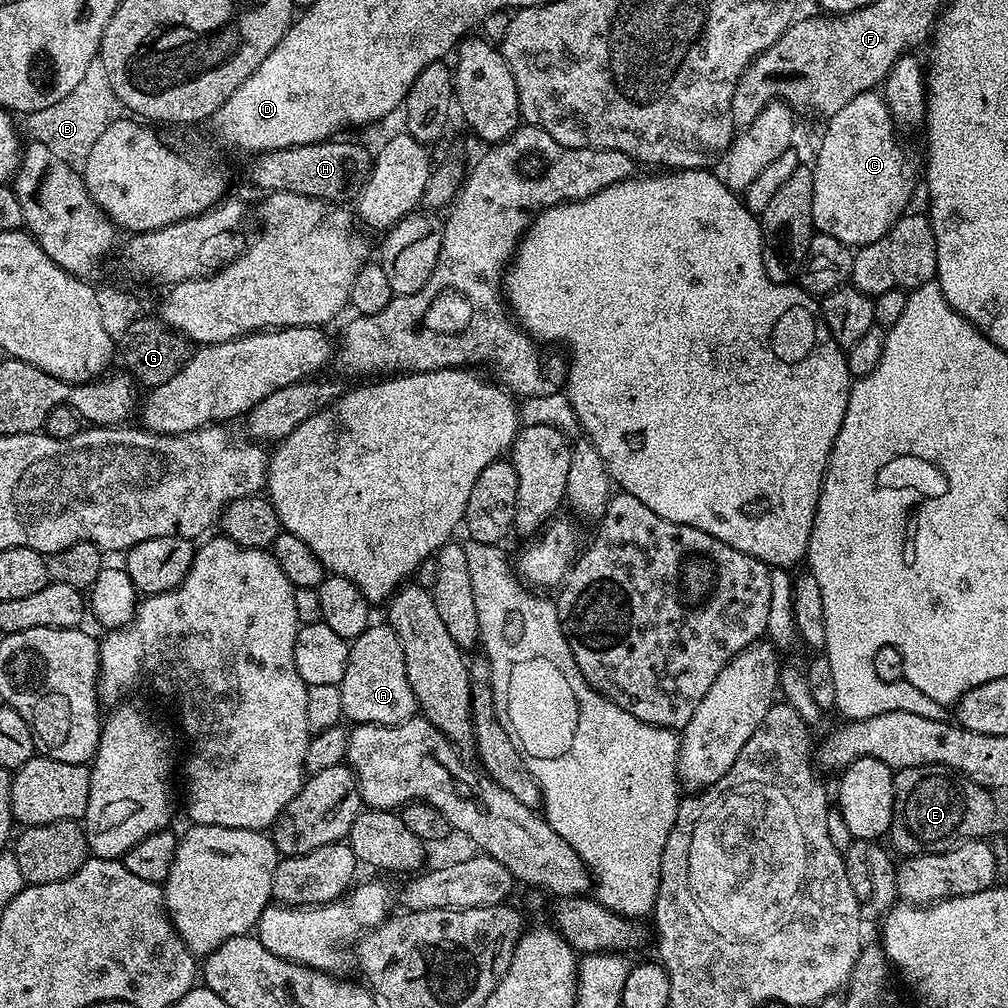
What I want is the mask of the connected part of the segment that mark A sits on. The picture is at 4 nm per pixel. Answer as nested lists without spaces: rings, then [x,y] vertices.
[[[386,622],[369,623],[365,632],[351,641],[346,674],[340,679],[342,710],[353,725],[404,724],[417,715],[418,709],[410,678],[406,678],[406,658],[398,634]]]

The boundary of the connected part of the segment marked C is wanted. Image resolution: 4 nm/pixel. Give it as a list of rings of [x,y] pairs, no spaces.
[[[879,91],[858,94],[827,124],[812,168],[813,229],[849,246],[878,242],[909,211],[916,180],[918,184],[918,168],[900,145],[897,126]]]

